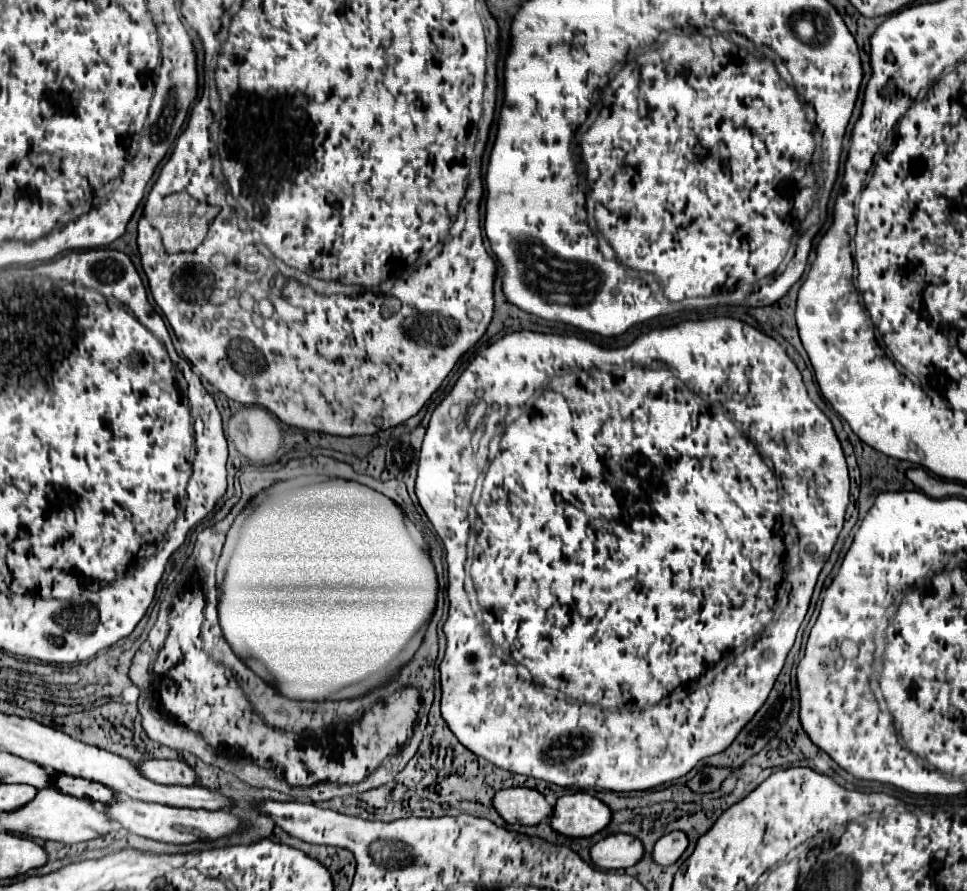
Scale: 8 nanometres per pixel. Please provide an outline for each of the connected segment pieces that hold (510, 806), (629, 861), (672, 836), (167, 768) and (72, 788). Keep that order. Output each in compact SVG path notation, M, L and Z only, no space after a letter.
M516 786L500 790L494 796L494 806L500 816L510 824L534 826L554 814L554 806L536 788Z
M608 834L590 848L590 858L596 866L606 870L620 870L634 866L644 854L642 842L632 834Z
M680 830L668 832L656 840L654 850L652 850L652 858L660 866L670 866L682 856L686 846L688 846L688 838L684 832L680 832Z
M144 760L136 764L138 772L158 784L180 784L180 786L192 786L196 782L194 770L186 766L182 760Z
M54 772L54 774L58 776L58 784L54 784L54 788L64 794L88 798L88 800L100 800L100 802L112 802L112 798L114 798L112 790L108 790L106 786L102 786L98 782L90 782L84 778L70 778L60 772Z

